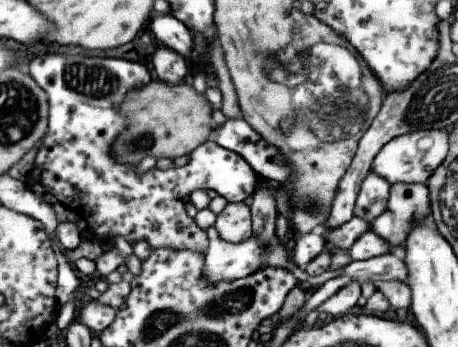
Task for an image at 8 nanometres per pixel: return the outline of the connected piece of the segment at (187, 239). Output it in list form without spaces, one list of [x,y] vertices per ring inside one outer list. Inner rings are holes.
[[[45,51],[43,52],[44,56],[38,56],[38,58],[34,58],[32,62],[28,62],[30,65],[30,70],[28,70],[30,76],[36,80],[36,84],[38,84],[38,86],[48,94],[48,98],[50,98],[47,132],[44,136],[44,140],[42,140],[42,146],[38,148],[38,154],[36,154],[36,160],[34,160],[34,167],[27,181],[34,194],[40,196],[44,202],[48,202],[48,204],[54,208],[58,223],[72,222],[72,224],[76,224],[76,228],[80,231],[83,241],[86,239],[97,240],[102,244],[105,251],[113,247],[115,244],[113,237],[114,235],[118,235],[122,236],[122,238],[130,244],[134,244],[134,242],[138,242],[138,240],[146,240],[146,244],[152,249],[162,246],[162,248],[170,248],[170,250],[192,250],[192,252],[205,254],[206,248],[208,248],[206,231],[200,228],[200,226],[194,222],[193,218],[188,216],[184,208],[186,203],[190,201],[191,193],[198,189],[213,190],[219,196],[225,198],[228,203],[237,204],[244,202],[246,198],[253,194],[254,187],[259,181],[259,177],[253,173],[253,169],[238,154],[224,149],[222,146],[218,146],[218,144],[211,140],[202,142],[200,146],[194,148],[194,150],[188,154],[190,160],[182,166],[182,168],[173,167],[169,170],[158,170],[158,168],[154,167],[148,170],[148,172],[144,172],[144,174],[136,174],[136,166],[132,166],[132,164],[126,164],[126,166],[124,166],[124,164],[118,164],[118,162],[114,160],[112,152],[110,152],[114,140],[116,140],[116,138],[122,134],[122,130],[126,128],[126,116],[120,112],[118,106],[122,104],[122,100],[130,90],[142,88],[142,86],[146,86],[148,82],[151,82],[151,76],[148,70],[144,65],[138,64],[138,62],[128,62],[128,60],[120,60],[120,58],[88,58],[88,56],[74,56],[74,54],[49,54]]]

